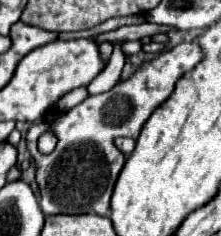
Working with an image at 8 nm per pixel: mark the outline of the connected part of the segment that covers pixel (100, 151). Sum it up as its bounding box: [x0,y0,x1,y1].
[26,42,204,216]

